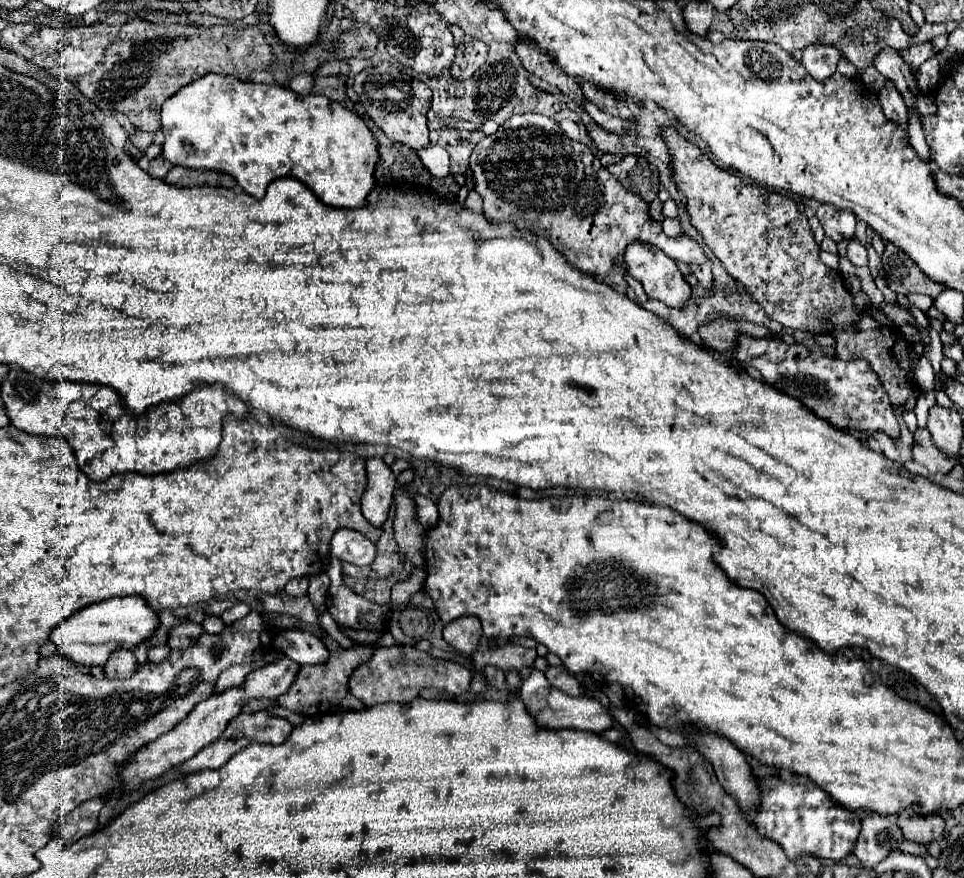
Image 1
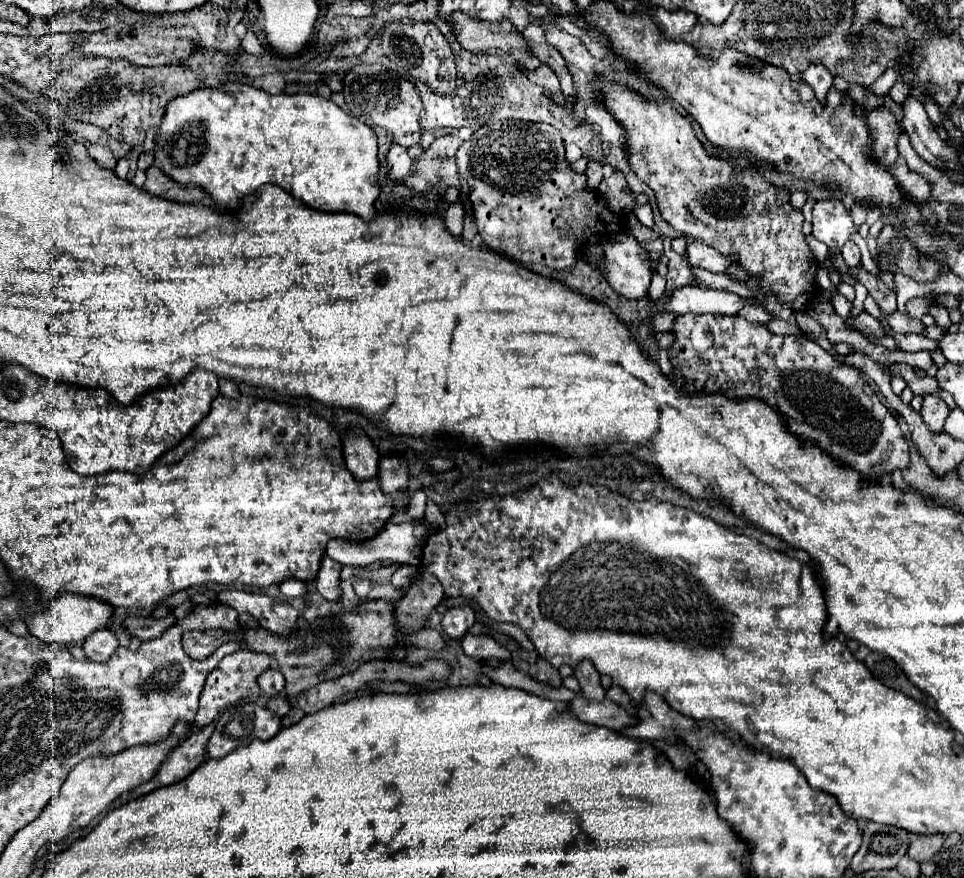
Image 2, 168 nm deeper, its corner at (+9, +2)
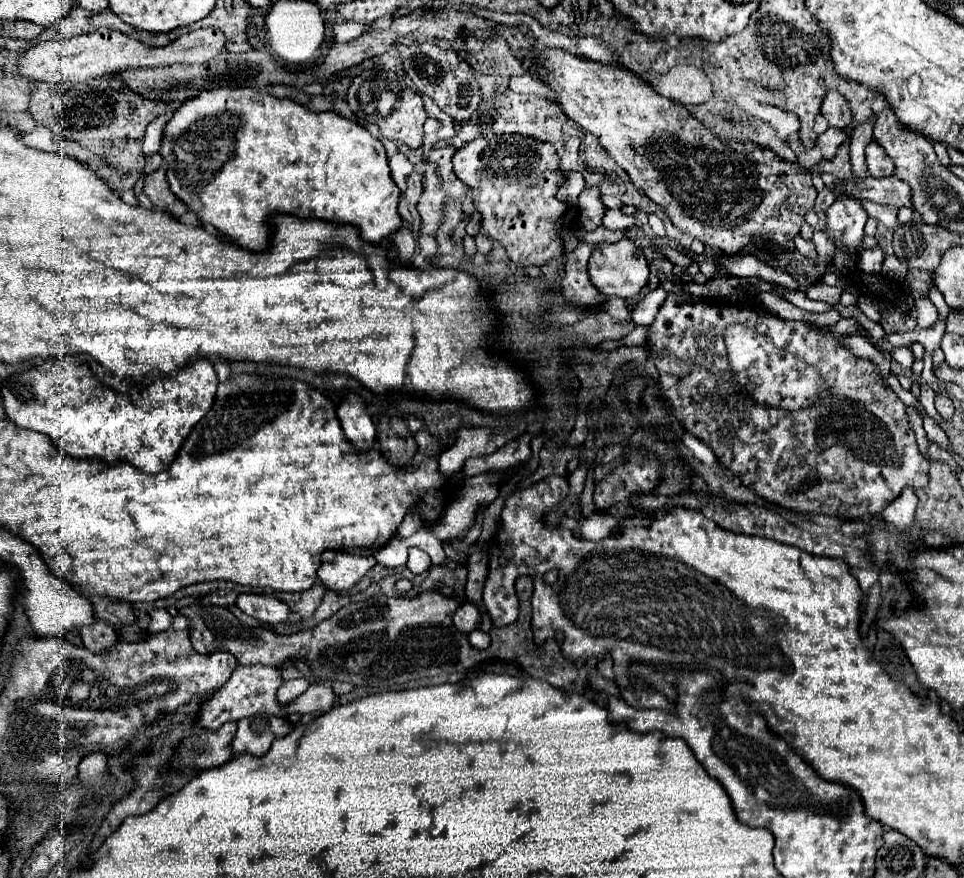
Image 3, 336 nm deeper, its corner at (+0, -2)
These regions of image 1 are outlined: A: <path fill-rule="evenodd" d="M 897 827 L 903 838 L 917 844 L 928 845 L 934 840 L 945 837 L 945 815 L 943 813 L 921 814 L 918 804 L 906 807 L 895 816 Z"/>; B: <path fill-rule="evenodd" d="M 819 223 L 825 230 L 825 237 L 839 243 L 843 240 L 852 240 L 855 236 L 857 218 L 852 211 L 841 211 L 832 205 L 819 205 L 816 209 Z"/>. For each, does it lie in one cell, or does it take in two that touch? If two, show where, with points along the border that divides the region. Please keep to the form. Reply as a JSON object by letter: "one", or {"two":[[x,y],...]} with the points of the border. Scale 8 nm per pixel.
{"A":"one","B":"one"}

